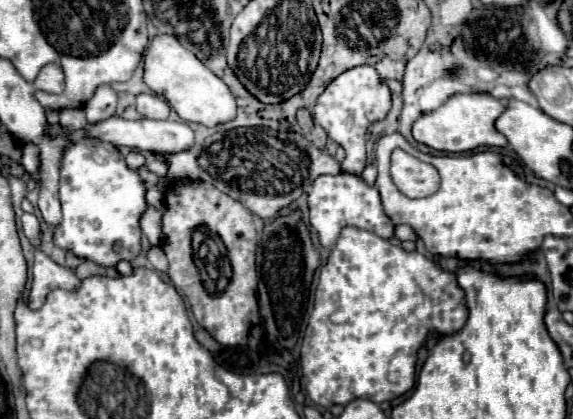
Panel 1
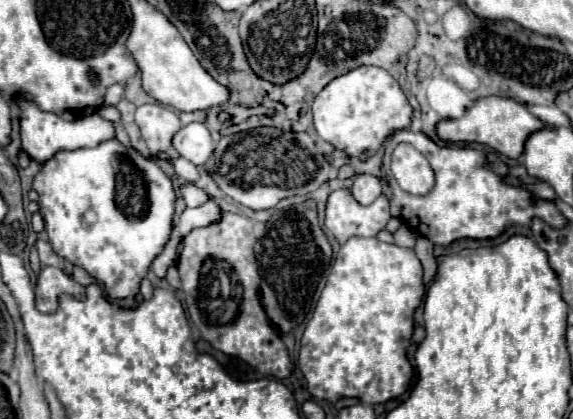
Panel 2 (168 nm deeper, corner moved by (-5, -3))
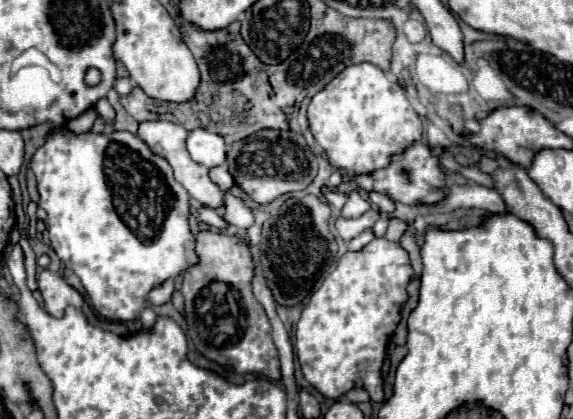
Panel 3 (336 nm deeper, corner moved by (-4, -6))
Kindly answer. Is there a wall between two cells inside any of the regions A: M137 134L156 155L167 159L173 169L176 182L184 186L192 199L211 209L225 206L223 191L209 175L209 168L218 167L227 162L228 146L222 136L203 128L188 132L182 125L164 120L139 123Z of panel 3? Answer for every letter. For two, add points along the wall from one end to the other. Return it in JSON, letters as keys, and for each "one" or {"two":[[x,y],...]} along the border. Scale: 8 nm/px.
{"A":{"two":[[189,132],[185,140],[185,147],[189,156],[208,168]]}}

